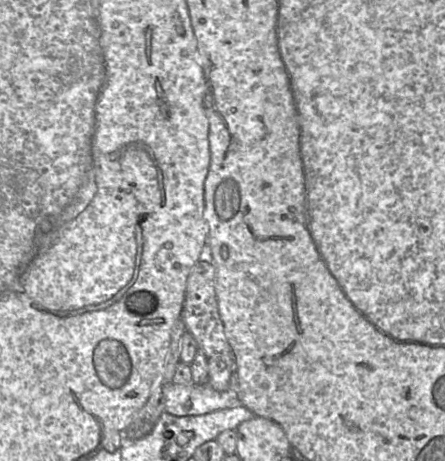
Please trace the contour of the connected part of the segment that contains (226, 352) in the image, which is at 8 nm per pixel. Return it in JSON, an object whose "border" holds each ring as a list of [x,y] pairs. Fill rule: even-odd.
{"border":[[[208,257],[199,260],[188,276],[181,320],[187,332],[196,340],[199,351],[202,351],[207,359],[208,384],[219,392],[228,390],[235,371],[235,359],[219,315],[215,290],[215,267]]]}

